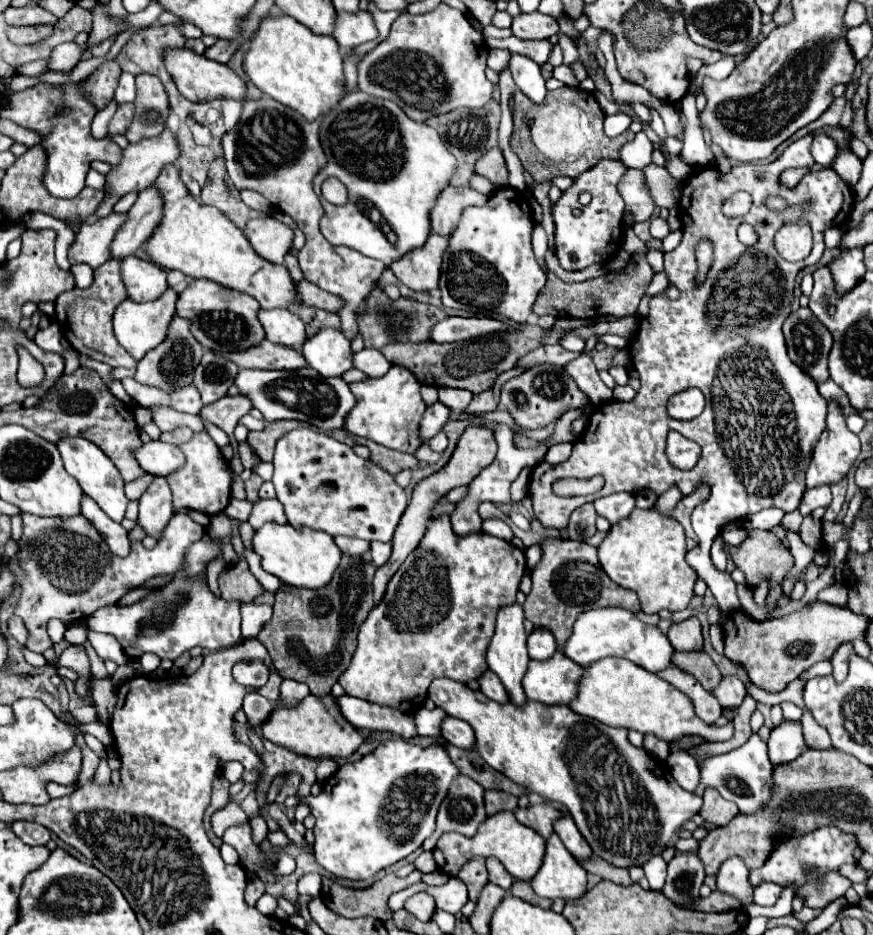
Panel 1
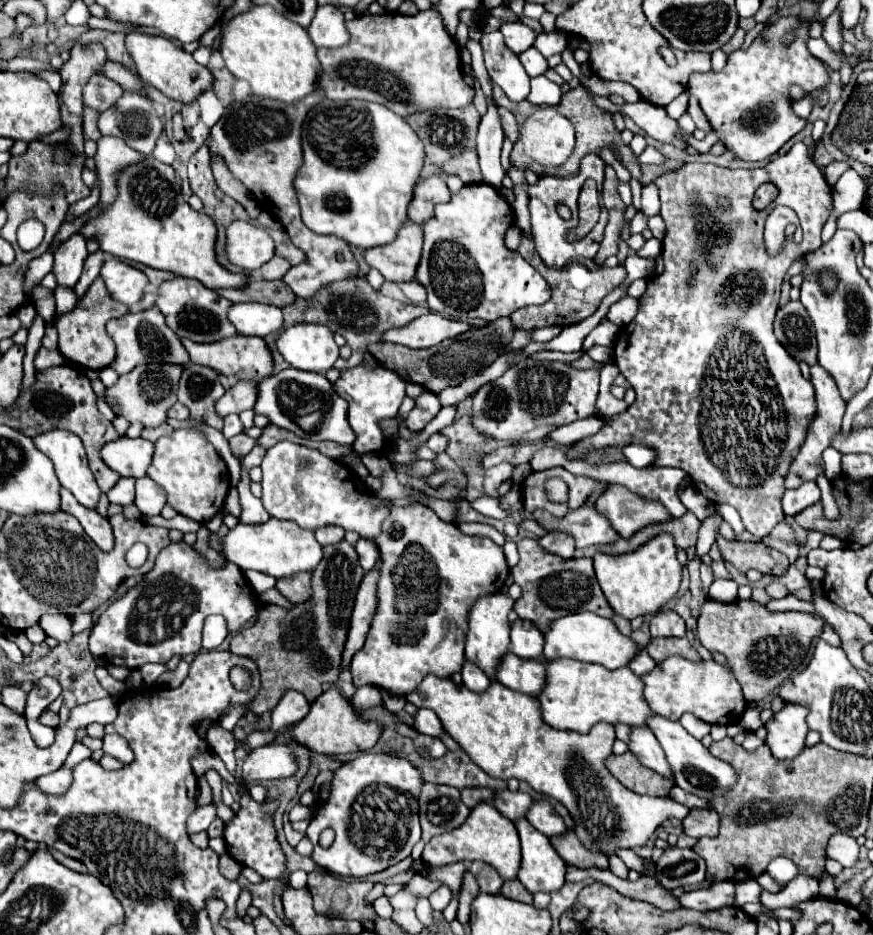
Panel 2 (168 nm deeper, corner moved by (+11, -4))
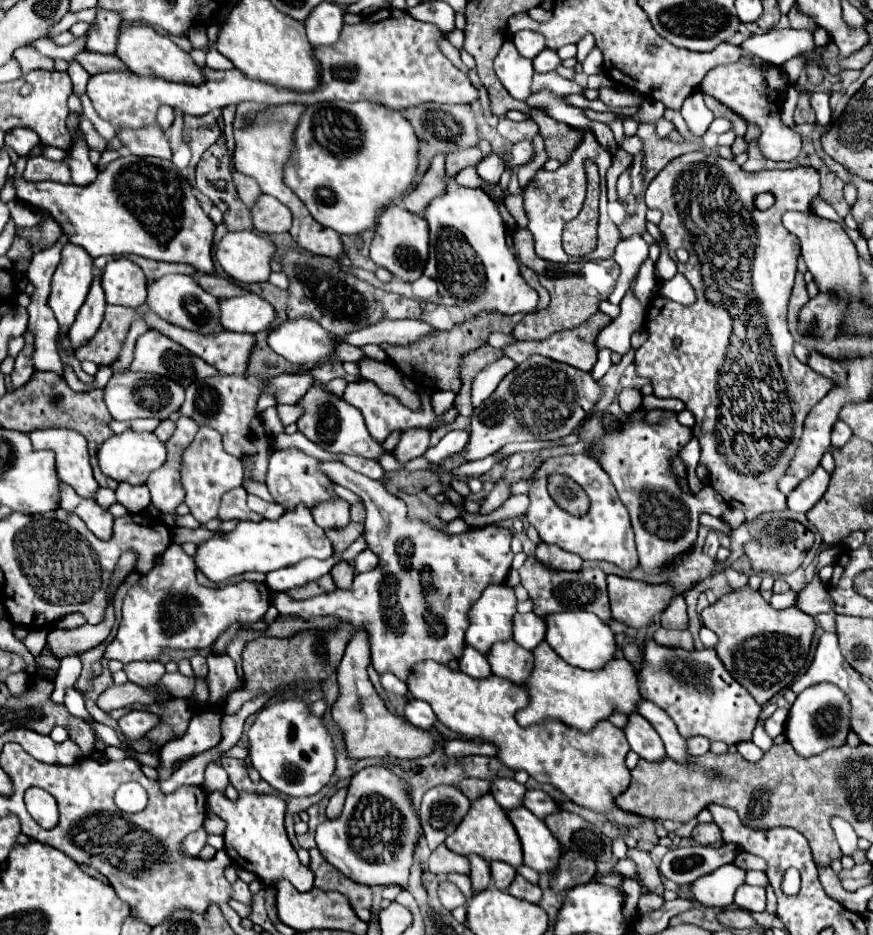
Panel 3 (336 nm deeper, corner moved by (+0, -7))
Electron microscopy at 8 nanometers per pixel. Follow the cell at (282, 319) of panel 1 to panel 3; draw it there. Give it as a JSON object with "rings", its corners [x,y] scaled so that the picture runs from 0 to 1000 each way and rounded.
{"rings":[[[283,313],[276,318],[253,320],[251,341],[260,354],[294,356],[310,350],[315,341],[315,333],[297,316]]]}

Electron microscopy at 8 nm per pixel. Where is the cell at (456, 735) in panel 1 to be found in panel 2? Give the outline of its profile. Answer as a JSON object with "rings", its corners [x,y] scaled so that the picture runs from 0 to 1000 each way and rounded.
{"rings":[[[479,759],[477,768],[474,768],[474,779],[481,783],[481,785],[488,785],[488,787],[499,787],[504,789],[509,785],[509,776],[504,772],[504,768],[495,761],[495,759]]]}

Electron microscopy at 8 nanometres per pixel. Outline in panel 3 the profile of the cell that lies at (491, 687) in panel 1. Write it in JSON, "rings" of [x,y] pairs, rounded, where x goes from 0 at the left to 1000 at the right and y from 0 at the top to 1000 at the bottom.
{"rings":[[[535,690],[526,703],[526,716],[546,726],[562,722],[562,713],[560,713],[556,701],[549,701],[549,696],[544,696],[542,692],[535,692]]]}

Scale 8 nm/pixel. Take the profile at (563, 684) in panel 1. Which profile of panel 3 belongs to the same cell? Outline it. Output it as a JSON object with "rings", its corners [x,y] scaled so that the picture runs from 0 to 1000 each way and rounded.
{"rings":[[[588,683],[581,688],[567,688],[567,692],[562,692],[562,698],[558,698],[556,703],[567,722],[585,726],[592,733],[599,733],[604,722],[608,722],[611,701],[608,696],[595,692]]]}

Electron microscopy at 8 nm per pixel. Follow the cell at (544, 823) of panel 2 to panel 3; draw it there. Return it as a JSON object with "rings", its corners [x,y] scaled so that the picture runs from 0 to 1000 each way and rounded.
{"rings":[[[604,844],[604,850],[599,850],[599,863],[608,865],[617,876],[622,876],[624,872],[640,865],[636,861],[636,857],[627,848],[622,848],[617,844]]]}

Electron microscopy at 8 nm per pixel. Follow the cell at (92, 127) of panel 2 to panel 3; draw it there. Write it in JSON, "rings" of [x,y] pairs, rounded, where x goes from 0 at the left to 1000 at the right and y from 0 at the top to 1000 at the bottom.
{"rings":[[[93,127],[90,129],[90,138],[93,138],[93,142],[95,142],[95,147],[97,147],[97,151],[100,151],[100,155],[102,155],[102,159],[109,159],[109,161],[120,161],[120,157],[123,157],[123,151],[107,138],[107,134],[100,129],[100,127]]]}

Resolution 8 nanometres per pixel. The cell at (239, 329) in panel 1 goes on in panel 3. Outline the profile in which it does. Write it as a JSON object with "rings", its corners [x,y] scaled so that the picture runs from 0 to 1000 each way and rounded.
{"rings":[[[189,294],[168,305],[168,328],[178,333],[184,341],[226,356],[251,356],[255,354],[251,345],[251,320],[233,311],[216,294]]]}

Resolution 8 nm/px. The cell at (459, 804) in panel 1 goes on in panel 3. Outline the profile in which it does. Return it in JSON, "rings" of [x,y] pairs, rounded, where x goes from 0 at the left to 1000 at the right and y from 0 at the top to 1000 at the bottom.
{"rings":[[[503,840],[485,850],[482,882],[491,908],[503,906],[537,867],[537,855],[517,840]]]}

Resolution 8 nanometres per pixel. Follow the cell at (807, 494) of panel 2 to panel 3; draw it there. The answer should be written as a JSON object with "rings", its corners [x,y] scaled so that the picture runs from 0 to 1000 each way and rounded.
{"rings":[[[938,497],[924,512],[920,512],[920,517],[915,517],[915,521],[911,521],[911,525],[901,529],[901,542],[906,547],[924,549],[943,532],[947,519],[950,519],[950,506]]]}

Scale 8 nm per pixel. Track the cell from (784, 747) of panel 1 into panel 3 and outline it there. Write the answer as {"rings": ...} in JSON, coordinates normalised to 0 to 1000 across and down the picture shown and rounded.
{"rings":[[[938,730],[929,733],[927,737],[913,743],[904,760],[899,786],[918,810],[929,810],[943,805],[945,801],[968,797],[970,786],[975,784],[973,771],[975,771],[975,754],[970,752],[970,743],[966,743],[966,739],[952,730]]]}

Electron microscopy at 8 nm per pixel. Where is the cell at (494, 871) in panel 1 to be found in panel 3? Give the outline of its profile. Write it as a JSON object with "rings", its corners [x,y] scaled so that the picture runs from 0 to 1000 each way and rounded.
{"rings":[[[565,921],[565,923],[562,923],[562,936],[565,936],[567,949],[572,949],[572,951],[578,953],[578,951],[585,947],[585,942],[590,940],[592,932],[590,932],[590,927],[585,927],[583,923]]]}

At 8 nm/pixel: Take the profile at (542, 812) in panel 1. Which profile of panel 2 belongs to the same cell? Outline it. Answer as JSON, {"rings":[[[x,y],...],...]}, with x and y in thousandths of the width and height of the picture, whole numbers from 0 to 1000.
{"rings":[[[575,845],[575,847],[568,847],[568,853],[566,853],[566,862],[573,866],[573,871],[580,873],[582,877],[586,877],[586,879],[603,875],[609,858],[612,858],[609,851],[596,847],[596,845],[593,847]]]}

